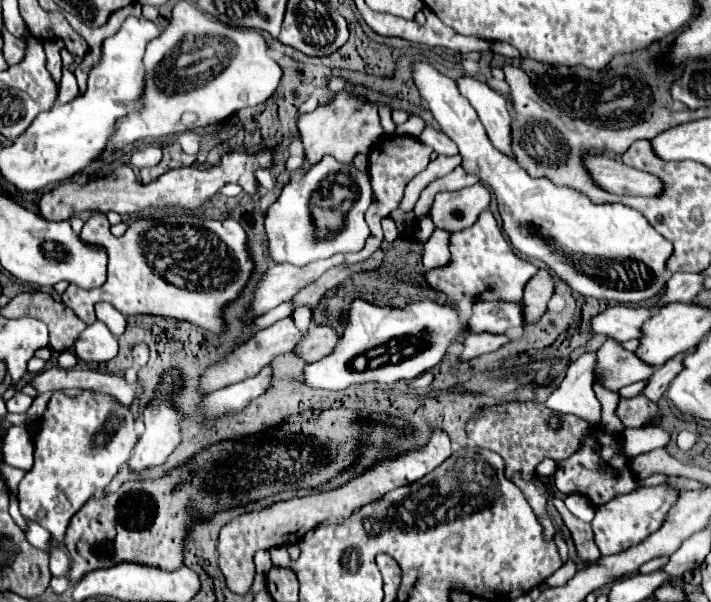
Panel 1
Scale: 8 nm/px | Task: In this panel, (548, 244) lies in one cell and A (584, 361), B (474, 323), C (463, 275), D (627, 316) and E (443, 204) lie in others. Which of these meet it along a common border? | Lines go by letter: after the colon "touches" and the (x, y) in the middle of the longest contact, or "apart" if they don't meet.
A: apart
B: apart
C: touches (516, 251)
D: touches (626, 304)
E: touches (484, 185)

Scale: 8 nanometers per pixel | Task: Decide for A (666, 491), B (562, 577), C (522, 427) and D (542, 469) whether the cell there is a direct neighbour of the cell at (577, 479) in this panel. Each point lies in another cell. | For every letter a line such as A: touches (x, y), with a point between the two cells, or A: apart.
A: touches (615, 495)
B: apart
C: touches (577, 448)
D: touches (557, 469)

